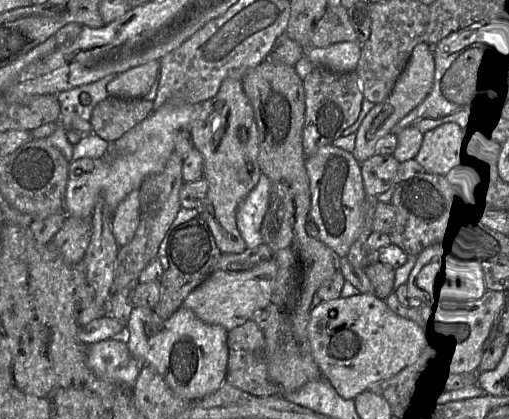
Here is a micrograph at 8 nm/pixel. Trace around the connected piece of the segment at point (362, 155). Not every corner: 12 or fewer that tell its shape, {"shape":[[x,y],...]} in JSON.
{"shape":[[416,45],[390,96],[356,132],[360,165],[378,141],[426,98],[433,48]]}

